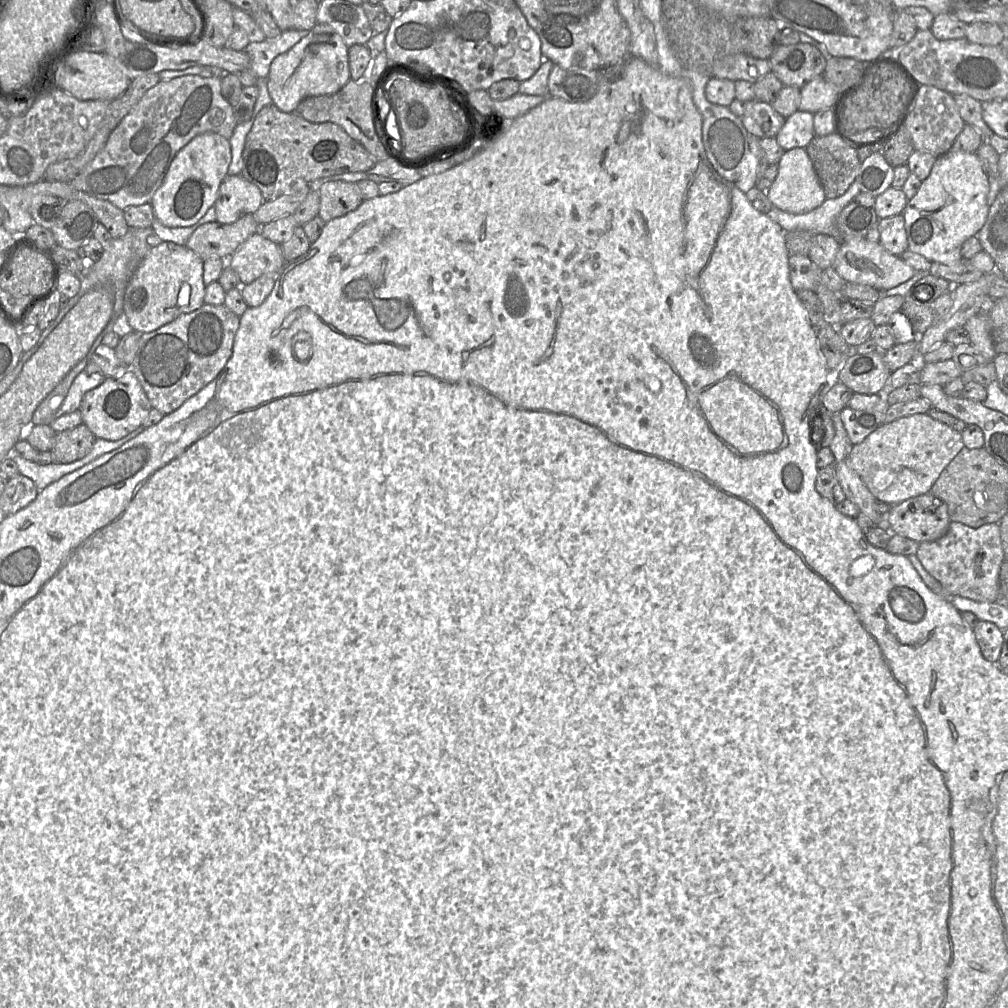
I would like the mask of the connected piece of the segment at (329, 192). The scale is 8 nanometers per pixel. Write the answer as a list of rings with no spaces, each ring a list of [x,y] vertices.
[[[342,180],[323,183],[318,193],[320,196],[318,216],[325,222],[354,211],[363,201],[357,183]]]

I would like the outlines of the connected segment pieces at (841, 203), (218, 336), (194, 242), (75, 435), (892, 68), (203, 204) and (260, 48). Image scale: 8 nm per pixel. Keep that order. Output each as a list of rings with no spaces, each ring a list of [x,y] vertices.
[[[854,182],[840,197],[826,199],[822,205],[804,214],[792,214],[773,208],[769,216],[784,232],[808,230],[816,234],[827,234],[840,239],[837,217],[843,208],[861,192],[859,184]]]
[[[204,303],[157,330],[141,334],[130,369],[138,378],[151,406],[163,415],[170,414],[215,379],[231,357],[239,323],[238,315],[225,305]]]
[[[246,214],[231,224],[209,222],[199,226],[190,236],[186,247],[203,260],[228,259],[261,225],[254,214]]]
[[[84,424],[57,433],[51,452],[54,462],[68,464],[85,457],[93,447],[96,437]]]
[[[879,63],[842,102],[838,110],[839,128],[859,143],[881,141],[899,131],[915,97],[916,89],[902,70],[892,63]]]
[[[214,132],[194,137],[175,155],[163,184],[151,200],[155,218],[168,227],[194,225],[214,205],[231,159],[229,139]]]
[[[291,28],[283,31],[277,38],[250,42],[244,50],[250,57],[248,70],[252,71],[257,78],[267,78],[273,60],[289,51],[306,35],[306,31]]]

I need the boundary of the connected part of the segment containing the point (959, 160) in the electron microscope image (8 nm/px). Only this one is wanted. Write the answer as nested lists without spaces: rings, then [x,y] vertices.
[[[951,149],[937,157],[929,176],[921,182],[918,192],[908,200],[902,213],[908,249],[931,262],[948,265],[968,260],[966,263],[984,274],[996,271],[995,262],[984,250],[971,259],[964,259],[960,255],[962,244],[976,236],[986,221],[989,189],[989,177],[977,153]]]

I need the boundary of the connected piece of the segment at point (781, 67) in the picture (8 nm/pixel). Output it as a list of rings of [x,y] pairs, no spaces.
[[[807,43],[779,45],[768,59],[771,72],[783,83],[801,89],[816,77],[823,76],[827,60]]]

